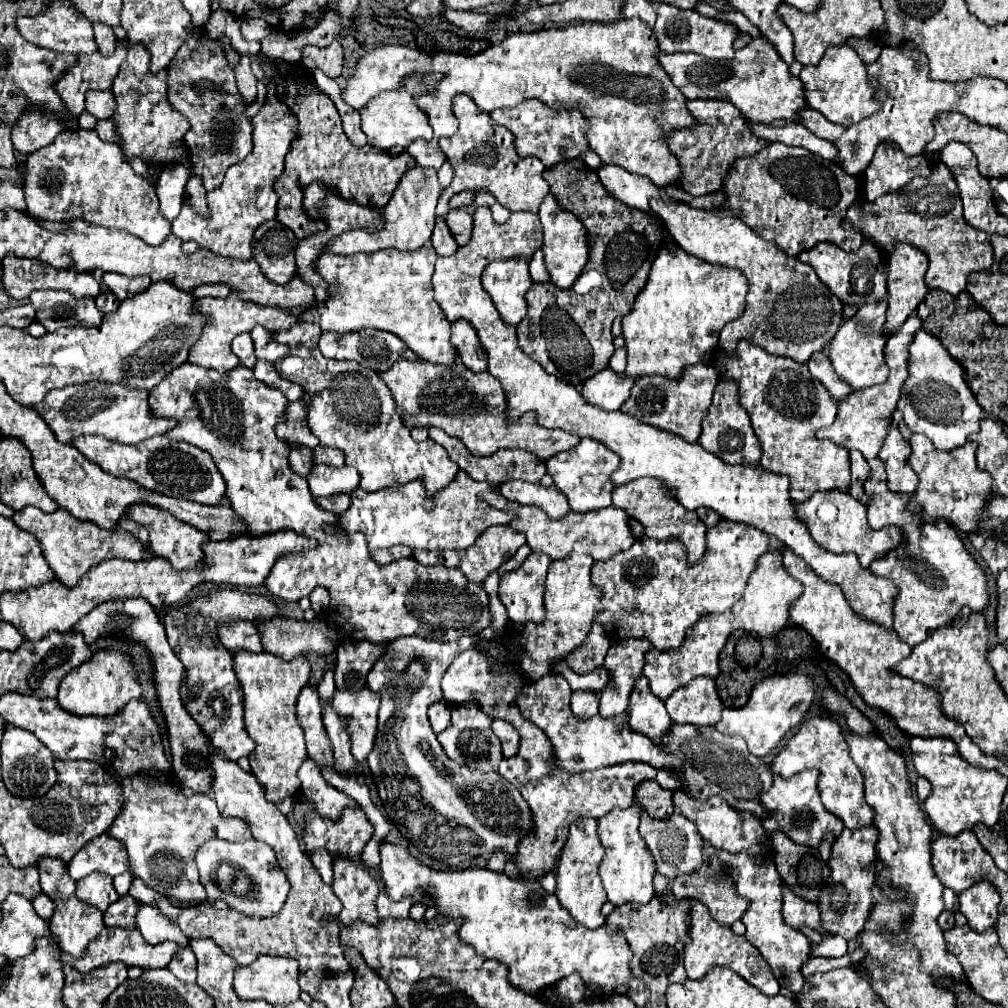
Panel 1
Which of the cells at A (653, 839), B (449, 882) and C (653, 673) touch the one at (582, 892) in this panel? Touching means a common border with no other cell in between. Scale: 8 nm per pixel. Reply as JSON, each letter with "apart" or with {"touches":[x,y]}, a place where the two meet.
{"A":"apart","B":{"touches":[572,917]},"C":"apart"}

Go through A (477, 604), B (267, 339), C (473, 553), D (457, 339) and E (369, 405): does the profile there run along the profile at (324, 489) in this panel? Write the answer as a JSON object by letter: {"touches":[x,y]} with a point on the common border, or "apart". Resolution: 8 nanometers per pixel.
{"A":{"touches":[309,488]},"B":"apart","C":"apart","D":"apart","E":{"touches":[355,470]}}

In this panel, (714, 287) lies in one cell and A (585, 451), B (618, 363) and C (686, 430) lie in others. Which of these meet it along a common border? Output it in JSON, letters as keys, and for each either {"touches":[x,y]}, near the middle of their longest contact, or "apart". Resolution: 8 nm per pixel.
{"A":"apart","B":{"touches":[626,359]},"C":{"touches":[667,377]}}

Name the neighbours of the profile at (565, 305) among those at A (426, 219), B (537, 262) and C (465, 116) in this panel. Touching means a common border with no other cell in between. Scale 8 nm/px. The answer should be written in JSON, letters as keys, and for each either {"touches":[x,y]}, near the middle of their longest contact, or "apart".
{"A":"apart","B":{"touches":[541,282]},"C":{"touches":[545,179]}}

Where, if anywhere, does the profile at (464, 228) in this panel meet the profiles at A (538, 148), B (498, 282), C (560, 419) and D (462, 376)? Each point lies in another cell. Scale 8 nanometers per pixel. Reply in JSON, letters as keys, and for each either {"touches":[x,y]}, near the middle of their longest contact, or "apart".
{"A":"apart","B":"apart","C":{"touches":[471,233]},"D":"apart"}

